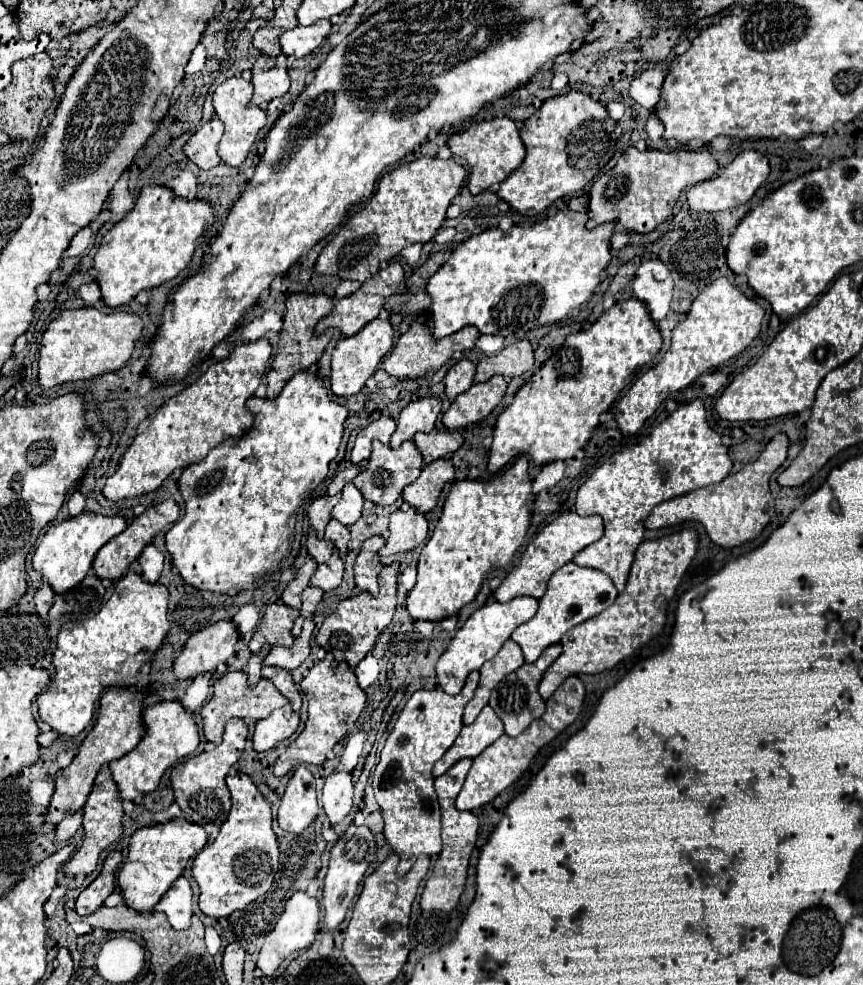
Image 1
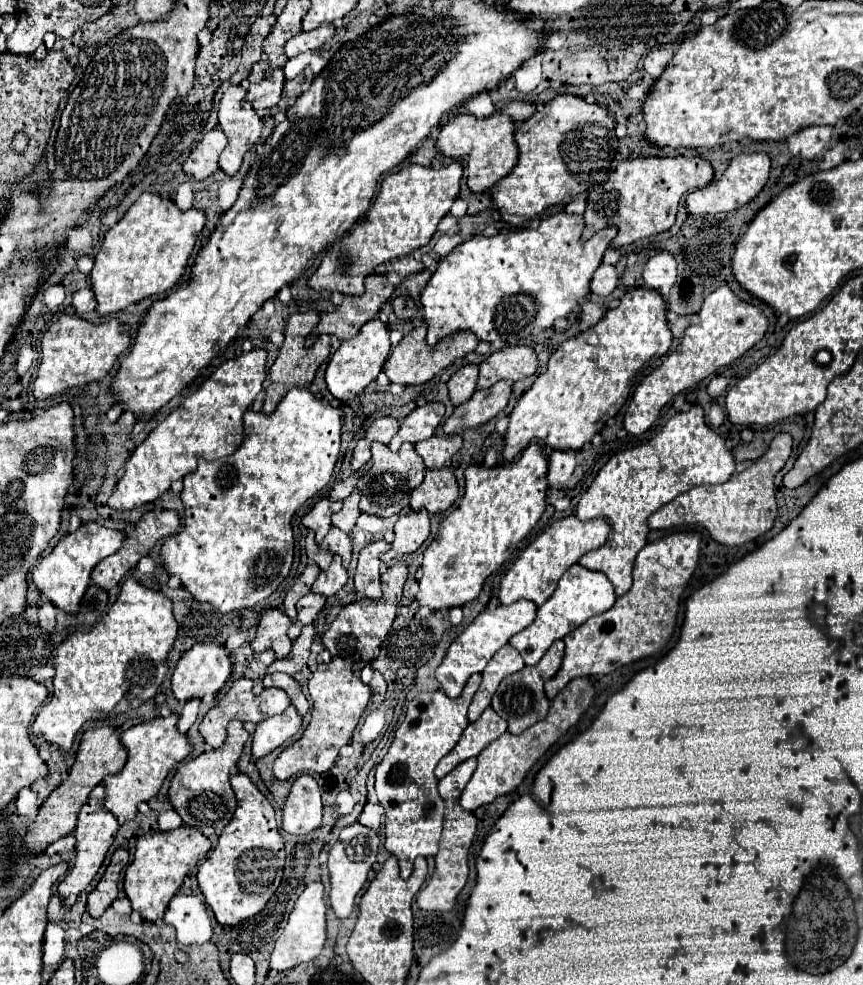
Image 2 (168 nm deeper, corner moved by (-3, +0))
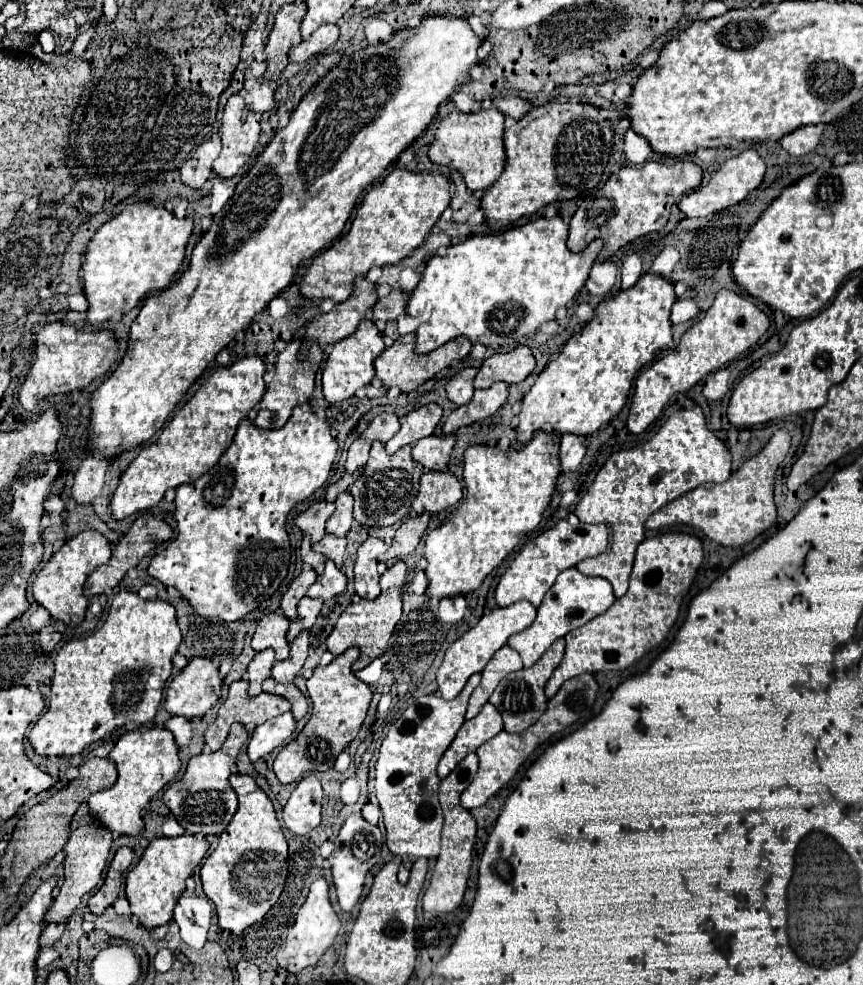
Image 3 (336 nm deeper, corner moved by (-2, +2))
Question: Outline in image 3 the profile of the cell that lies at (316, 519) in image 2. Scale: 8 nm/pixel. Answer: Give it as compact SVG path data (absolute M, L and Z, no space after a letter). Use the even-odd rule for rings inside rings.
M320 501L310 505L304 513L296 517L296 525L302 529L302 533L308 533L312 543L318 543L326 535L326 519L334 513L334 503Z

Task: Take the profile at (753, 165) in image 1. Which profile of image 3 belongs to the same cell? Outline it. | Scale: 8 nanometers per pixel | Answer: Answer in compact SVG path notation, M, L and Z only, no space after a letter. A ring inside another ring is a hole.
M746 149L740 155L724 161L720 165L720 169L712 175L712 179L708 181L708 185L698 187L692 193L682 195L678 207L680 207L680 211L686 217L708 217L708 215L712 215L716 211L722 211L722 209L726 209L730 205L740 203L750 191L754 191L762 183L764 171L766 171L766 165L760 159L760 155L756 153L756 149Z

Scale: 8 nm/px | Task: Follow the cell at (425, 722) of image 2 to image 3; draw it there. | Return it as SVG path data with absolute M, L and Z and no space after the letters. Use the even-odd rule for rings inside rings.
M474 673L462 693L452 701L444 701L438 693L418 697L388 729L388 735L380 745L376 761L376 797L386 825L386 845L394 855L402 857L398 871L400 883L408 881L410 869L418 857L438 857L440 853L442 809L438 803L440 779L436 767L464 723L468 699L478 683L480 673Z

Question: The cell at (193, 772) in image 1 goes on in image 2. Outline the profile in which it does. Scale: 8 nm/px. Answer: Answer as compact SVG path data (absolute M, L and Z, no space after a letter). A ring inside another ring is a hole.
M231 721L227 725L227 739L219 749L201 753L199 757L189 759L175 771L175 775L171 779L171 787L169 787L169 801L175 807L175 811L181 815L185 825L213 827L215 833L221 833L221 829L233 819L235 793L229 785L229 771L231 771L231 767L237 765L237 759L243 753L247 737L249 737L249 733L245 731L243 723Z

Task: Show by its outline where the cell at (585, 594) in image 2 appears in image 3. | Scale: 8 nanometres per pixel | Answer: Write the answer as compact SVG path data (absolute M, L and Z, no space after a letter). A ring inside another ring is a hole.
M570 567L570 569L566 569L558 575L556 583L544 595L544 601L538 607L538 615L536 615L534 623L528 629L512 635L508 639L508 645L520 653L520 657L524 661L524 667L530 667L542 657L542 653L556 639L564 637L566 633L570 633L572 629L580 627L580 625L588 623L590 619L602 615L614 601L616 601L616 597L612 593L612 585L606 579L588 577L588 575L582 575L578 569Z

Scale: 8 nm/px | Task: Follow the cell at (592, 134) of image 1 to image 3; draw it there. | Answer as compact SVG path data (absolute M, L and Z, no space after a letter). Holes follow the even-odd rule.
M550 101L538 109L526 113L520 121L516 121L504 133L506 147L506 167L500 179L488 187L484 193L480 207L486 215L486 223L490 221L516 221L524 215L532 215L538 209L546 207L554 201L570 201L586 191L594 189L604 173L608 157L612 153L612 129L608 121L600 115L600 111L588 103L556 103Z

